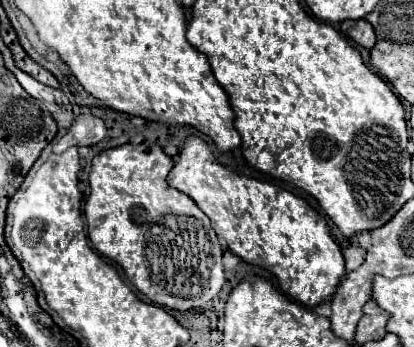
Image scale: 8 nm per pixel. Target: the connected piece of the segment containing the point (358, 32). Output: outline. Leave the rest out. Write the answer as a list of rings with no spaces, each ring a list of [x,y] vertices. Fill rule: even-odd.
[[[359,19],[359,21],[343,21],[341,23],[341,33],[347,35],[349,39],[353,39],[355,43],[359,43],[365,49],[373,49],[373,45],[377,41],[373,27],[365,19]]]

